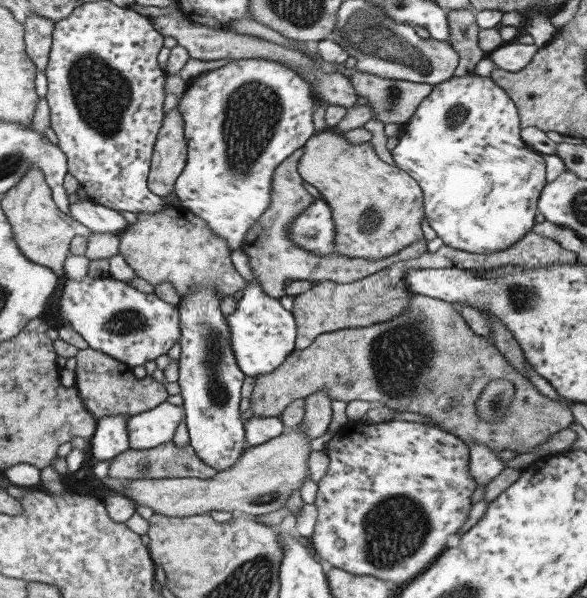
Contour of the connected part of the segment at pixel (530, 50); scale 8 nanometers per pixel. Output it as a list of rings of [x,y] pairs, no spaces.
[[[515,40],[502,43],[497,49],[487,53],[487,57],[497,68],[516,72],[524,68],[535,55],[538,47],[535,44],[519,44]]]

